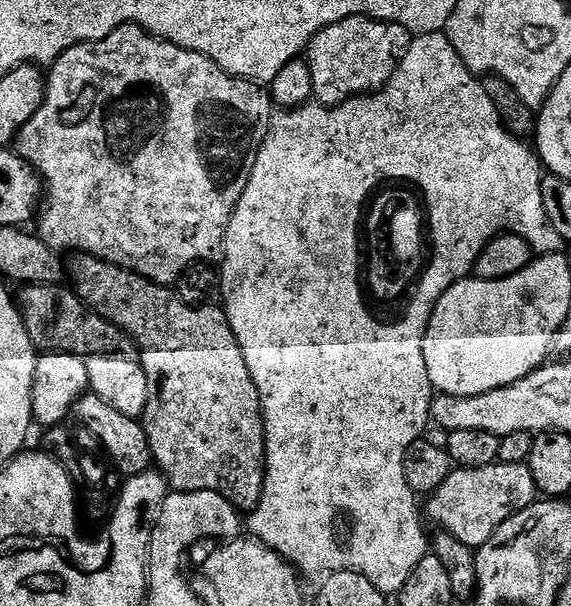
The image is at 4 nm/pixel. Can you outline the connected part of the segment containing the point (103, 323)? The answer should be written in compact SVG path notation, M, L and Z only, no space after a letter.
M63 284L25 285L19 290L21 293L20 297L18 293L18 308L24 315L24 326L37 350L46 353L69 353L85 359L94 355L128 355L133 352L132 341L117 325L94 312L71 288L64 288Z

